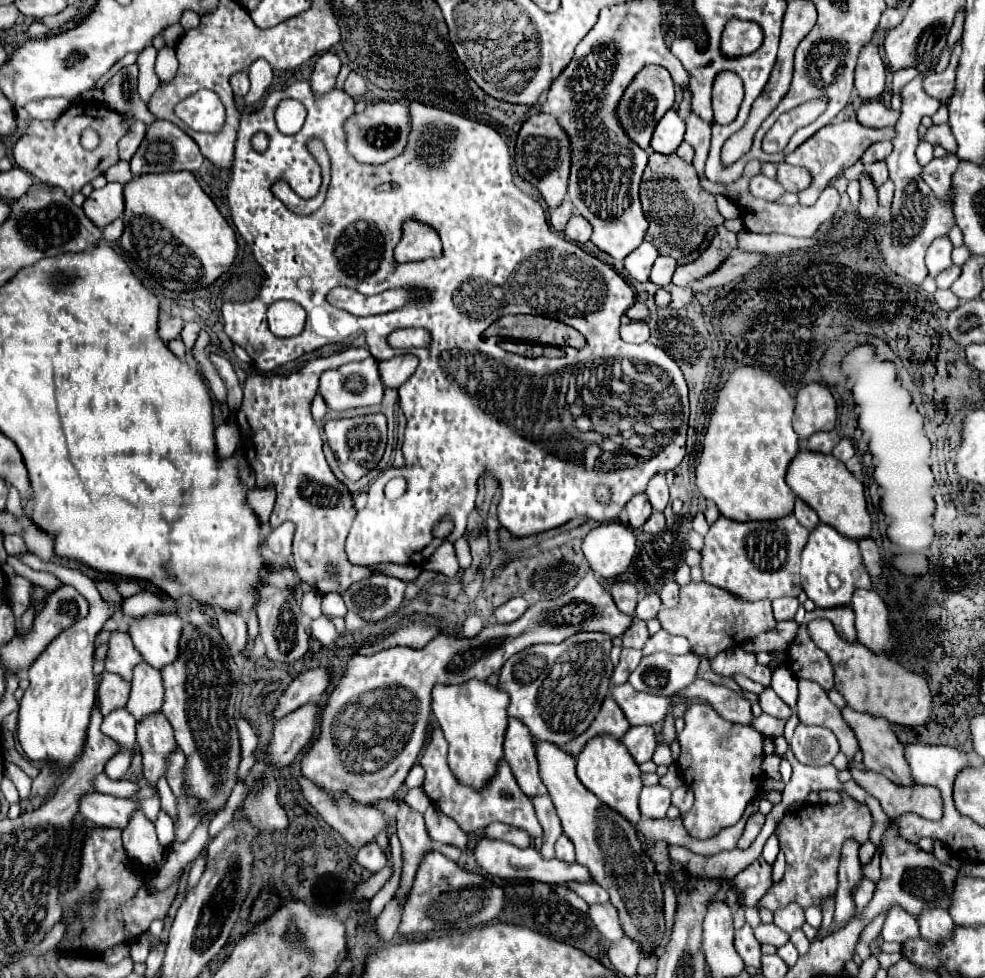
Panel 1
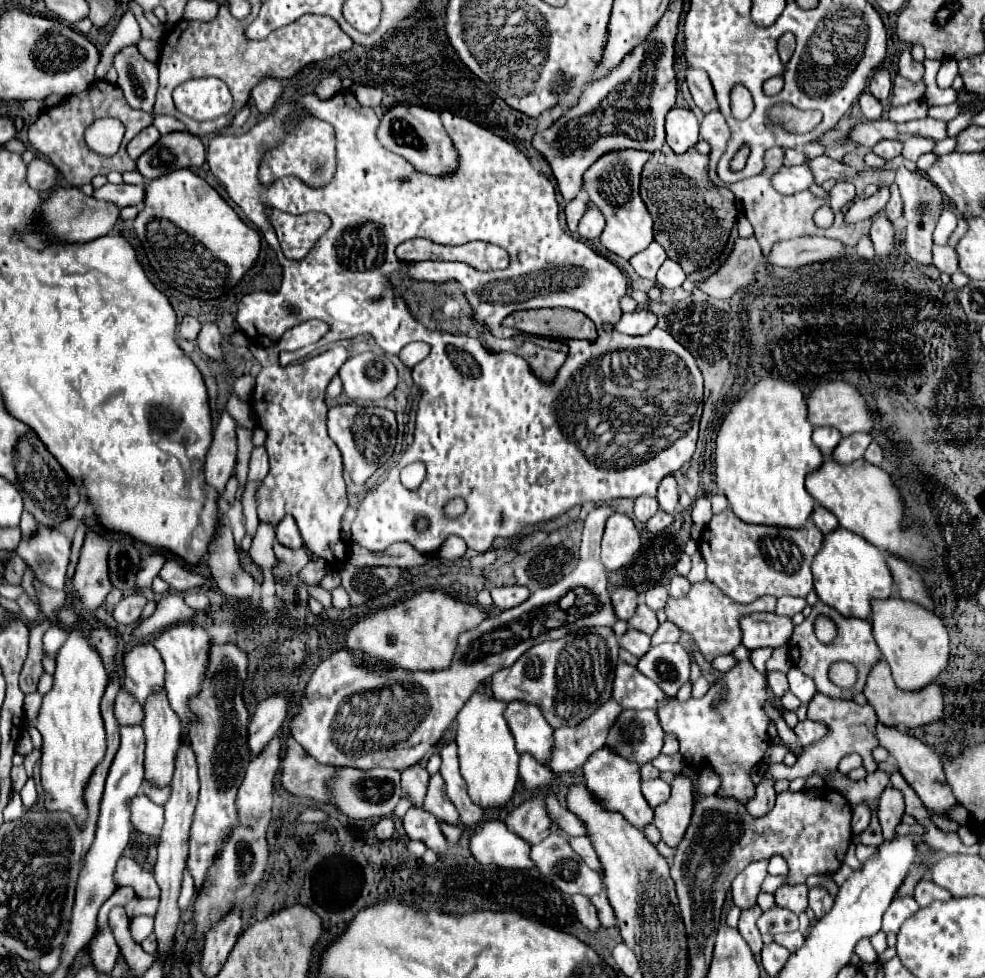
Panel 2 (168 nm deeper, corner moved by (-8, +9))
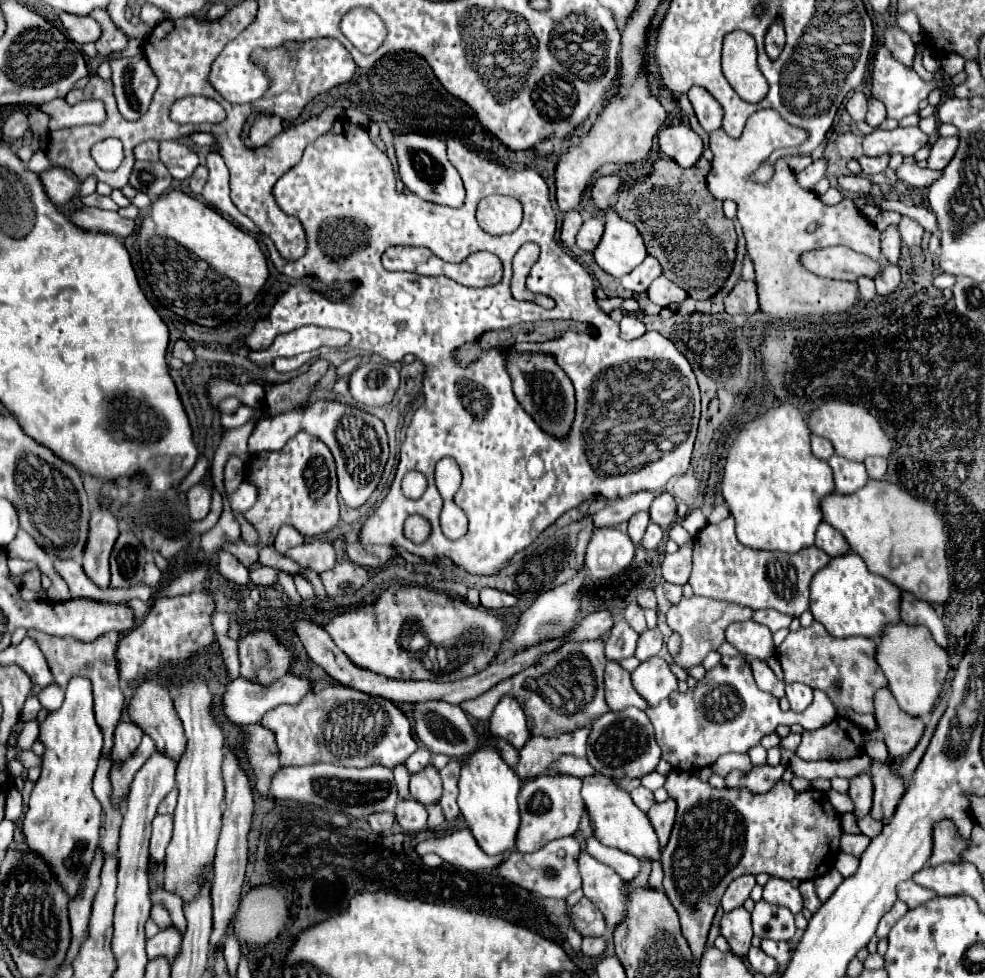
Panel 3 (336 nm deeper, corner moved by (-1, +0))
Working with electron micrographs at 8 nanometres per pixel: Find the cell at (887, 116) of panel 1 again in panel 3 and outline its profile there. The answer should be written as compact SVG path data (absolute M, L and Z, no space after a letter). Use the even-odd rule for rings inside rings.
M860 90L854 92L854 94L848 98L846 110L848 110L848 114L852 116L854 122L864 120L864 116L866 116L866 102L868 102L868 96L866 96L864 92L860 92Z

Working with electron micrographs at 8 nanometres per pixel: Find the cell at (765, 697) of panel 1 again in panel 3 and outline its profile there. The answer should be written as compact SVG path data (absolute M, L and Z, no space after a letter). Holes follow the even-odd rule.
M752 660L750 668L754 672L754 678L756 678L756 684L760 690L770 692L776 698L784 696L784 682L776 678L776 674L770 670L770 666L764 660Z

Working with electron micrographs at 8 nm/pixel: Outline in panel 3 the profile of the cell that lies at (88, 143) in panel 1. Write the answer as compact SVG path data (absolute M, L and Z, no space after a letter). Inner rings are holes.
M108 138L108 140L94 144L92 158L96 160L96 164L102 170L116 170L120 166L120 162L124 160L122 142L118 138Z

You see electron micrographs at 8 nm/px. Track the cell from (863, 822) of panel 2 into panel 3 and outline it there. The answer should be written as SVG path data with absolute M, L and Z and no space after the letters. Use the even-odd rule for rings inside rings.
M868 774L852 776L848 794L856 806L856 818L866 816L872 808L872 778Z

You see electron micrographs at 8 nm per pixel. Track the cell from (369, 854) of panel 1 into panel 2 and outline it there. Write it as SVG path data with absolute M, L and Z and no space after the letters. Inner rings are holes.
M389 817L379 819L375 823L375 837L379 841L387 841L387 839L391 839L391 835L393 835L393 819L389 819Z

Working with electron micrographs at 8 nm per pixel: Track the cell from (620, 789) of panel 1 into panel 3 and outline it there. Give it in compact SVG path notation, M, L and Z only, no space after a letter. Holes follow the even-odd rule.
M600 774L584 778L582 786L582 798L586 802L594 838L610 848L618 848L626 854L632 854L636 858L644 860L660 860L660 844L656 838L656 832L652 830L652 824L648 822L648 816L640 812L640 808L632 802L630 794L620 790L612 778L604 778Z

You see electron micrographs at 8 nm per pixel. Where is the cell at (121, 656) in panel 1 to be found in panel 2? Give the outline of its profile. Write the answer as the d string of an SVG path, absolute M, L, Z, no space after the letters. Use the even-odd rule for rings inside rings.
M151 643L133 645L123 655L123 669L125 669L123 685L139 703L143 703L149 697L149 693L161 691L165 685L163 681L165 667L159 651Z

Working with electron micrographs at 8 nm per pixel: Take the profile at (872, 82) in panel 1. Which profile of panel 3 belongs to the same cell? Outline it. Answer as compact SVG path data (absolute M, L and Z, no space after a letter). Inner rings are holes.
M870 98L868 100L868 114L866 114L866 124L872 126L872 128L878 128L886 118L886 108L880 100L874 100Z

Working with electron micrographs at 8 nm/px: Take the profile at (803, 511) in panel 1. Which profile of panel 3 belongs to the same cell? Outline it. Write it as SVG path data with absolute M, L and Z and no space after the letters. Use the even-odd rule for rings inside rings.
M822 522L818 526L818 532L816 532L816 546L820 550L824 550L826 554L830 554L832 558L834 556L844 556L850 552L850 544L844 540L844 536L834 530L830 524Z

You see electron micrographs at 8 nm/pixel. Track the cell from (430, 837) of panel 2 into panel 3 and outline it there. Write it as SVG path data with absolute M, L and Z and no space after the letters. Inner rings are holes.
M400 798L396 804L396 822L402 826L406 832L418 832L426 830L426 806L416 802L414 798Z

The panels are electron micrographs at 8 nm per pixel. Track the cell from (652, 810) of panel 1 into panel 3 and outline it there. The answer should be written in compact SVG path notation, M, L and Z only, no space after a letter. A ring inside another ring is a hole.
M638 786L638 788L634 788L632 792L630 792L630 796L632 796L632 800L634 800L634 804L642 810L642 812L648 812L656 802L654 802L654 796L652 796L652 792L648 790L648 788L644 788L644 786Z

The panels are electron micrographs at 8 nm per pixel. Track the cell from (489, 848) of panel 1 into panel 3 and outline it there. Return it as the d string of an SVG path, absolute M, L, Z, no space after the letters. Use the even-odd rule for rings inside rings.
M468 828L458 830L458 840L456 840L456 834L442 834L442 836L428 838L416 846L416 852L420 856L434 852L440 858L444 858L446 862L450 862L458 868L466 868L466 870L496 868L500 864L500 860L504 860L504 856L484 854L480 850L480 846L476 844L476 840L472 838Z

